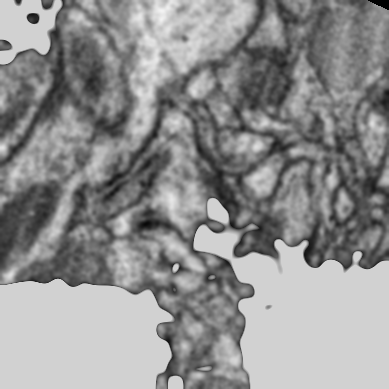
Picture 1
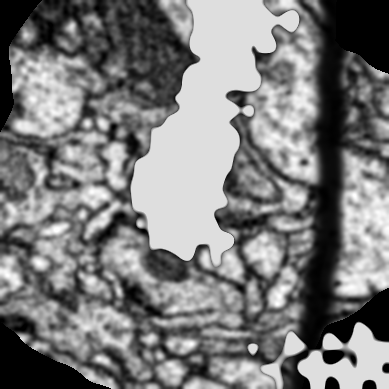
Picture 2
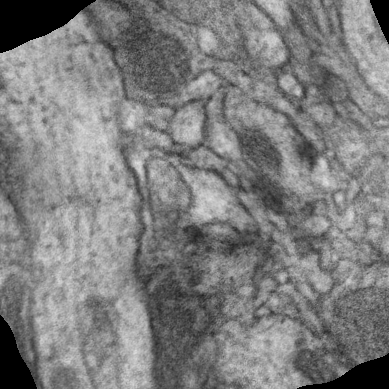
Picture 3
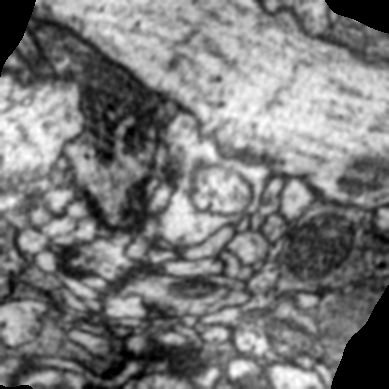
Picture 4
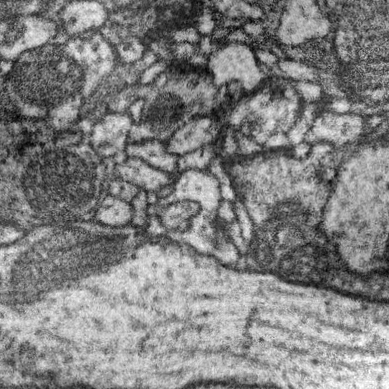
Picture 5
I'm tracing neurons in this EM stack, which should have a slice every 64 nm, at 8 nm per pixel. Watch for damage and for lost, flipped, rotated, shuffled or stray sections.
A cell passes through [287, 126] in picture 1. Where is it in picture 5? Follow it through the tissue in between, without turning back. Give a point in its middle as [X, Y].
[111, 136]

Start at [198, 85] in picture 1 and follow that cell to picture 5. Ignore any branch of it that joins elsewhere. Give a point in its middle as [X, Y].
[115, 212]

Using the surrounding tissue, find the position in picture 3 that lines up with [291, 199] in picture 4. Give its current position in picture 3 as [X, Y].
[140, 121]

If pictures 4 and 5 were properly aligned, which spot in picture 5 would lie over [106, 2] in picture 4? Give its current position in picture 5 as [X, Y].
[342, 341]

